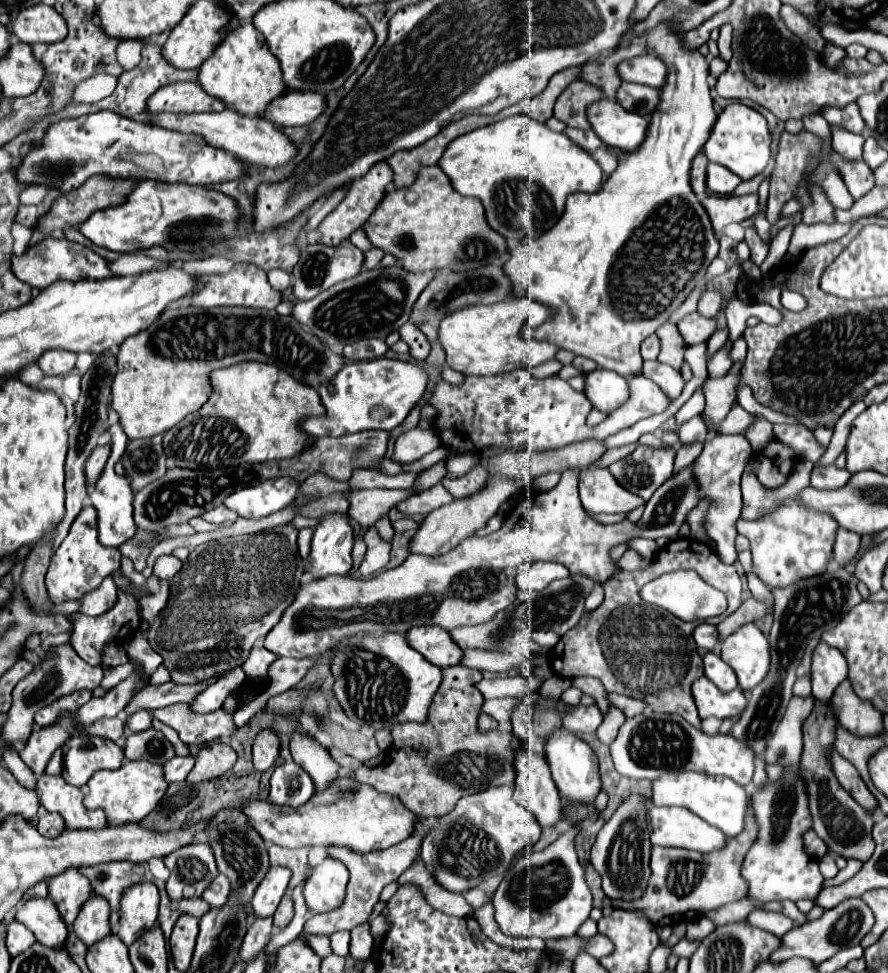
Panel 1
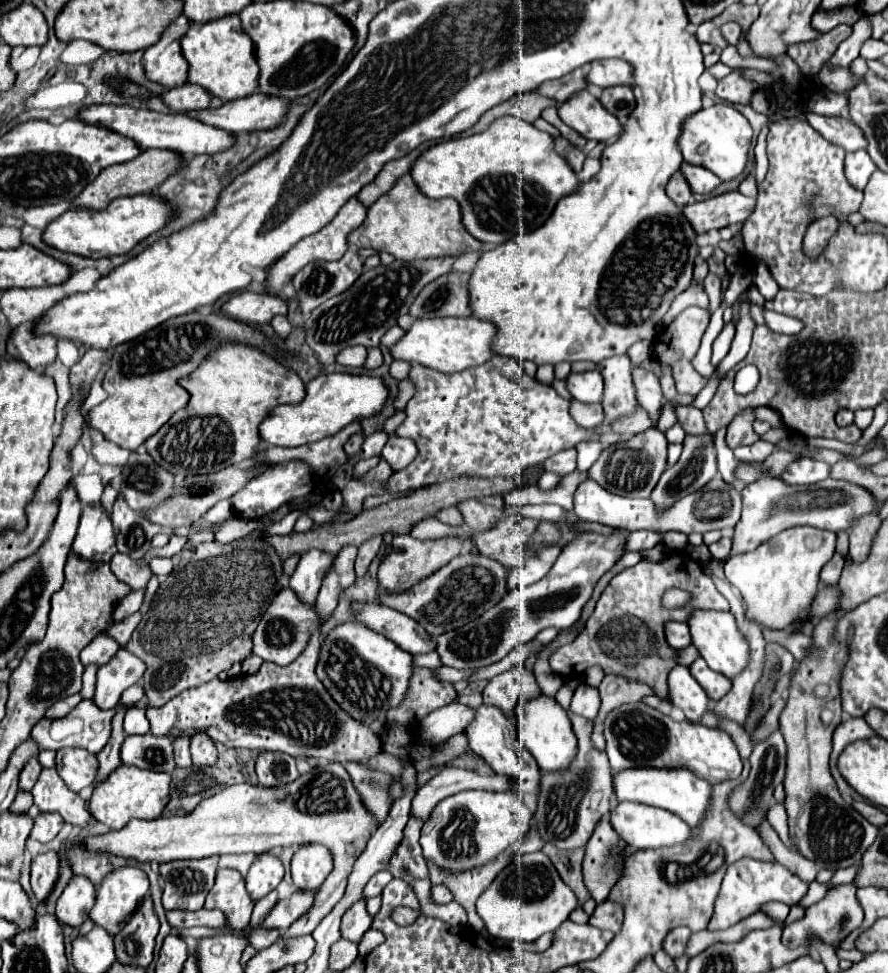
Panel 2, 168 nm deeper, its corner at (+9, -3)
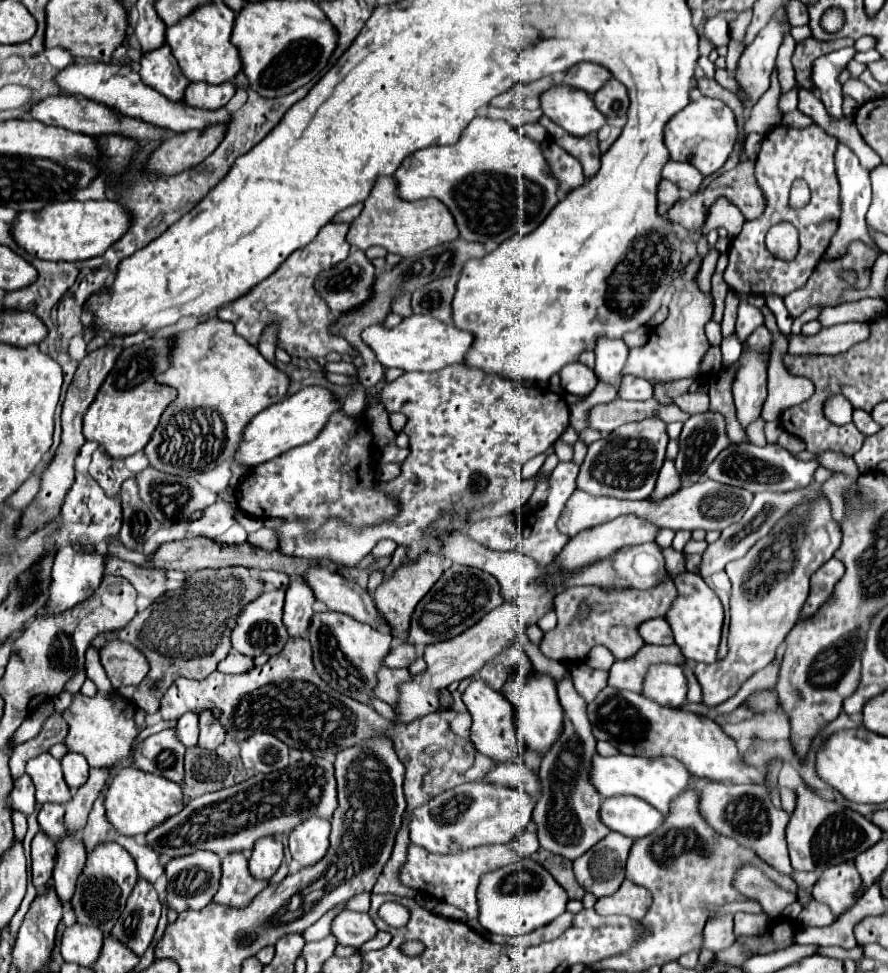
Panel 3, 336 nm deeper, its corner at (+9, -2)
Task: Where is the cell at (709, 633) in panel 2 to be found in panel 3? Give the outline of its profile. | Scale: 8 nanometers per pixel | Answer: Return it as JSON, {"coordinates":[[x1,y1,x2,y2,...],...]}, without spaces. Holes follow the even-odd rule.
{"coordinates":[[683,572,675,578,675,588,679,596,675,604,671,604,671,612,667,612,667,622,671,624,675,644,681,648,683,656,693,662,711,664,717,660,717,648,721,640,721,626,723,626,723,606,715,592,703,582,701,576,693,572]]}

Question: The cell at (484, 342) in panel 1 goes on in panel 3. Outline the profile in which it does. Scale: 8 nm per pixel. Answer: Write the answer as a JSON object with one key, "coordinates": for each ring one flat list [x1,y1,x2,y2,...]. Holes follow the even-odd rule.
{"coordinates":[[411,314,403,318,403,322,397,324,395,328,385,328,383,324,369,326,363,330,361,338,373,350,373,354,383,364,383,368,401,368,405,372,411,370,433,372,449,364,463,362,463,356,473,344,473,336,469,332,443,324,431,316,419,316,419,314]]}

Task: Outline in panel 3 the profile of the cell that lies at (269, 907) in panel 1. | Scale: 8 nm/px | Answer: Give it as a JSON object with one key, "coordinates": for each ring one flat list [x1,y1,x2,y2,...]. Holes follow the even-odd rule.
{"coordinates":[[267,836,263,840,257,840,249,860,249,868,255,878,271,878,281,862,283,862,283,844,279,838]]}

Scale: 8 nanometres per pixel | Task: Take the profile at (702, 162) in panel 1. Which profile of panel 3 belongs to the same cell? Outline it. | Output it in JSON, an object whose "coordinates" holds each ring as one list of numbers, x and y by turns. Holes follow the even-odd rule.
{"coordinates":[[661,180,657,196,659,196,659,214,665,214,679,200,679,188,669,180]]}

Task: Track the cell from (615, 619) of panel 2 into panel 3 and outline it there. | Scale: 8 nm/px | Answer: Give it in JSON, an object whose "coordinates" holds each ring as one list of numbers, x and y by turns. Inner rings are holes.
{"coordinates":[[665,580,651,590,603,590,595,586,577,586,555,596,558,618,555,630,543,634,539,642,541,652,559,662,581,662,593,646,607,646,617,660,635,656,635,652,645,644,639,638,639,624,651,618,663,618,677,596,673,580],[587,604,591,610,583,620,579,620,579,608]]}

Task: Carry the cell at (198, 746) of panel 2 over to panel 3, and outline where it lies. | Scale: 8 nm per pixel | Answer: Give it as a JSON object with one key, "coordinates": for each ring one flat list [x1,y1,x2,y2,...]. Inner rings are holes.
{"coordinates":[[207,710,199,714,199,724,201,724,201,734,197,744,205,750,215,750,225,740,225,728,213,718,213,712]]}

